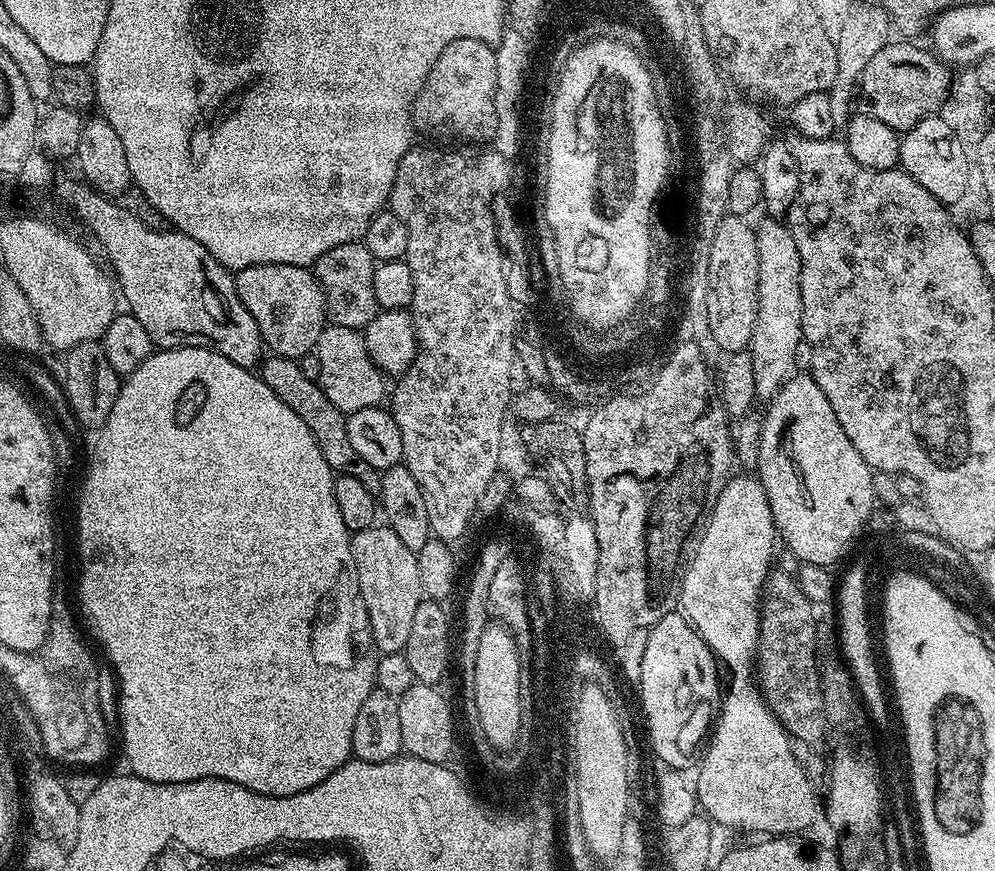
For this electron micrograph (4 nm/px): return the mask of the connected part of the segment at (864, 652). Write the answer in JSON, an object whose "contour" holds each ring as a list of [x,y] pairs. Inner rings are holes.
{"contour":[[[851,563],[845,568],[844,573],[843,571],[839,573],[835,589],[836,626],[842,626],[842,622],[844,622],[844,628],[838,633],[838,636],[846,636],[846,654],[842,659],[847,664],[848,672],[852,676],[852,682],[863,701],[867,715],[872,720],[876,720],[887,714],[887,710],[882,710],[882,698],[885,696],[886,682],[878,682],[878,677],[882,673],[873,667],[871,649],[868,647],[868,635],[870,628],[874,625],[874,618],[868,613],[870,593],[866,588],[866,570]]]}

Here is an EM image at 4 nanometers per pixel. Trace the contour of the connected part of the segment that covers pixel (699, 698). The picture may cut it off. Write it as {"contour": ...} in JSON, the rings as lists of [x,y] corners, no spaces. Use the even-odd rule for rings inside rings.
{"contour":[[[683,611],[671,612],[666,617],[667,620],[649,639],[644,660],[644,700],[648,710],[646,731],[652,752],[661,760],[661,765],[687,769],[688,763],[697,759],[698,749],[705,743],[718,715],[722,676],[720,684],[716,656]]]}

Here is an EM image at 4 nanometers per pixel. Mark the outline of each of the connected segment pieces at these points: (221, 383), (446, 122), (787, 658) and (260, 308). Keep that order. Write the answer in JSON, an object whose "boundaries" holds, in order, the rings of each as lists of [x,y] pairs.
{"boundaries":[[[[165,348],[153,351],[151,356],[138,366],[138,370],[127,373],[123,377],[120,389],[122,395],[116,400],[116,409],[112,411],[112,420],[104,428],[104,440],[100,440],[100,449],[95,451],[96,464],[92,464],[92,472],[88,476],[88,492],[84,492],[84,505],[80,507],[80,540],[82,541],[82,606],[88,608],[88,621],[96,624],[94,629],[98,638],[110,649],[120,668],[122,678],[122,704],[125,706],[124,732],[128,736],[131,765],[143,776],[153,776],[154,782],[181,784],[214,778],[229,780],[238,786],[246,786],[258,794],[267,796],[289,796],[302,790],[310,790],[310,786],[318,786],[334,770],[348,763],[352,756],[352,735],[354,722],[358,719],[358,709],[362,702],[376,687],[376,661],[378,653],[376,643],[370,630],[370,618],[366,614],[366,602],[362,602],[362,594],[358,586],[358,574],[352,557],[352,538],[346,522],[342,522],[342,513],[338,510],[338,501],[334,499],[334,482],[336,476],[332,467],[322,458],[322,450],[318,450],[318,442],[314,442],[314,434],[306,427],[306,422],[266,386],[255,371],[230,362],[222,354],[205,348]]],[[[458,38],[454,42],[450,42],[446,46],[446,50],[442,50],[442,54],[438,54],[438,62],[434,62],[434,66],[418,94],[420,102],[417,104],[417,108],[412,111],[412,124],[415,131],[424,129],[425,132],[436,133],[438,136],[458,136],[460,139],[484,139],[488,136],[489,132],[492,132],[493,126],[492,88],[496,72],[495,58],[496,48],[486,42],[478,42],[478,38]]],[[[769,572],[760,602],[760,637],[754,665],[754,679],[769,710],[780,719],[789,736],[804,744],[814,743],[826,731],[820,716],[820,695],[812,662],[813,616],[809,616],[809,606],[792,572]]],[[[259,264],[249,268],[241,268],[235,273],[238,298],[242,298],[242,306],[250,310],[254,322],[260,331],[261,341],[272,347],[271,351],[278,356],[291,360],[299,360],[301,356],[315,349],[318,338],[326,323],[324,307],[324,291],[316,280],[315,271],[298,264]]]]}

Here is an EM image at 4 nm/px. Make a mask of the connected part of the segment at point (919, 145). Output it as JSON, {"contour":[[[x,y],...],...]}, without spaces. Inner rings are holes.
{"contour":[[[926,116],[903,134],[900,141],[899,167],[906,174],[910,174],[910,178],[914,178],[914,182],[918,182],[922,190],[930,190],[933,198],[940,196],[945,200],[953,200],[964,188],[964,160],[969,153],[964,148],[965,141],[960,136],[961,141],[956,137],[955,130],[941,116]]]}

